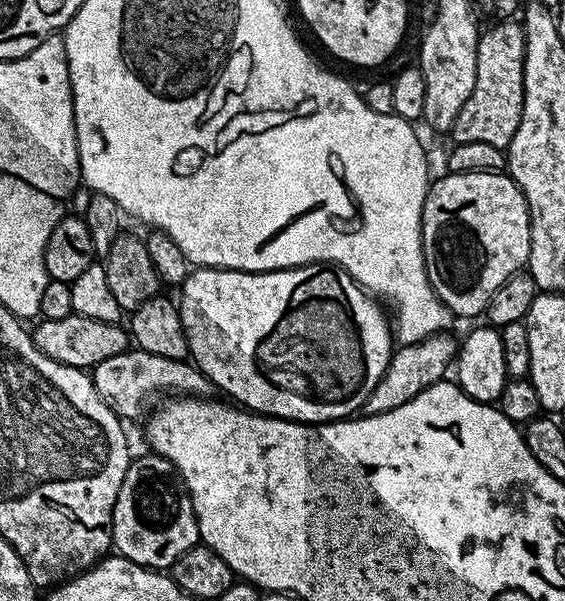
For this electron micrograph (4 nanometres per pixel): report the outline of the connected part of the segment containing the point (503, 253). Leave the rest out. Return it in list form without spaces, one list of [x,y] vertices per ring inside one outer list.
[[[449,172],[442,180],[434,179],[423,202],[421,245],[427,278],[450,313],[454,317],[482,315],[495,290],[529,263],[531,222],[525,196],[505,172]]]

